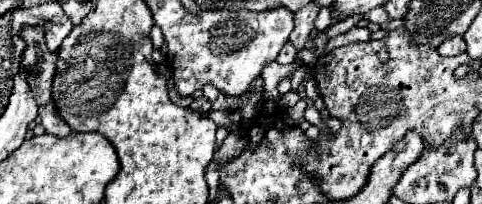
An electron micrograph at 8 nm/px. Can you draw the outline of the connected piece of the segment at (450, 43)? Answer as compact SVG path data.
M450 36L446 38L438 48L436 48L442 56L454 56L454 54L462 54L466 52L466 44L462 36Z

